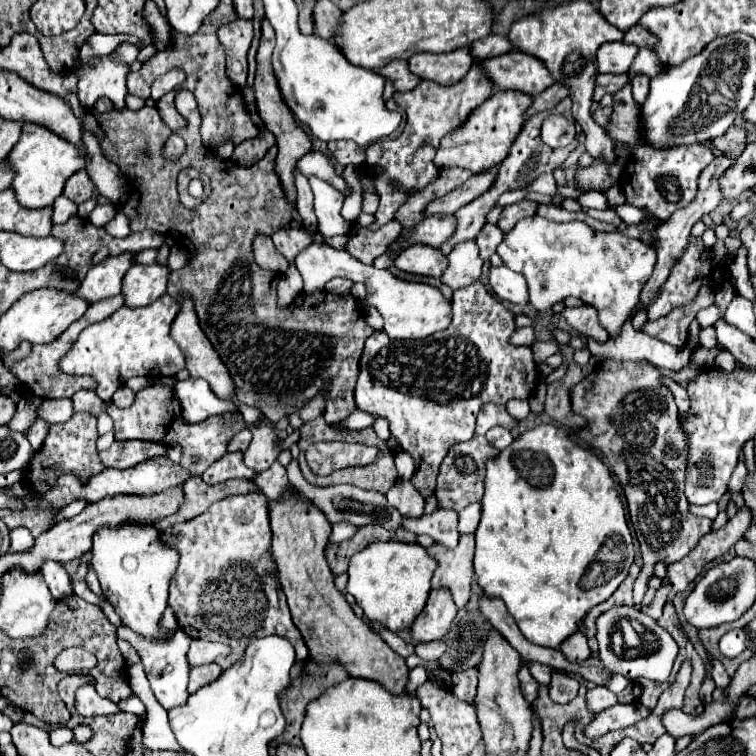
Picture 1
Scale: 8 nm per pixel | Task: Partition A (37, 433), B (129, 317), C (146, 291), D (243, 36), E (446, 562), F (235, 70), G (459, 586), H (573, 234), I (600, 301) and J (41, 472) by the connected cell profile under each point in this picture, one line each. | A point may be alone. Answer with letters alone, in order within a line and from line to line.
A
B
C
D F
E G
H I
J

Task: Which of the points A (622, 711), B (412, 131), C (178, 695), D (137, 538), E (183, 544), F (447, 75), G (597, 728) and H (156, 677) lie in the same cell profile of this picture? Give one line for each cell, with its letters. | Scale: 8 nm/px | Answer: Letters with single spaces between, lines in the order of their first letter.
A G
B
C H
D
E
F

